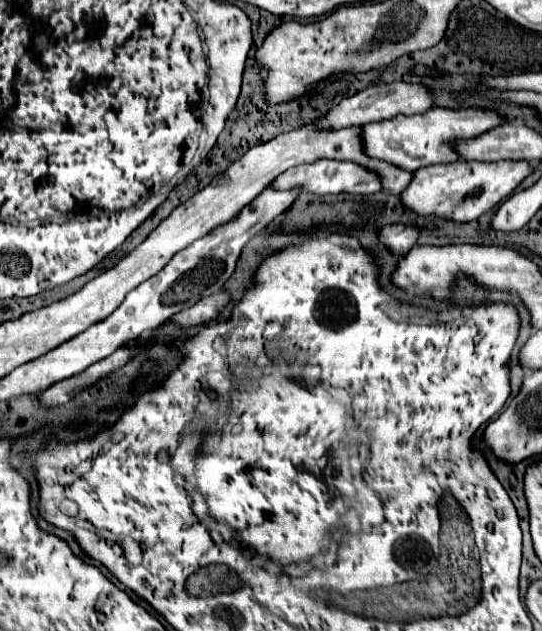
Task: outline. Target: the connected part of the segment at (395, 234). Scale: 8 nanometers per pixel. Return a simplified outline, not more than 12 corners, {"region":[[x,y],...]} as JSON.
{"region":[[387,225],[379,229],[381,245],[405,255],[419,239],[417,227]]}

